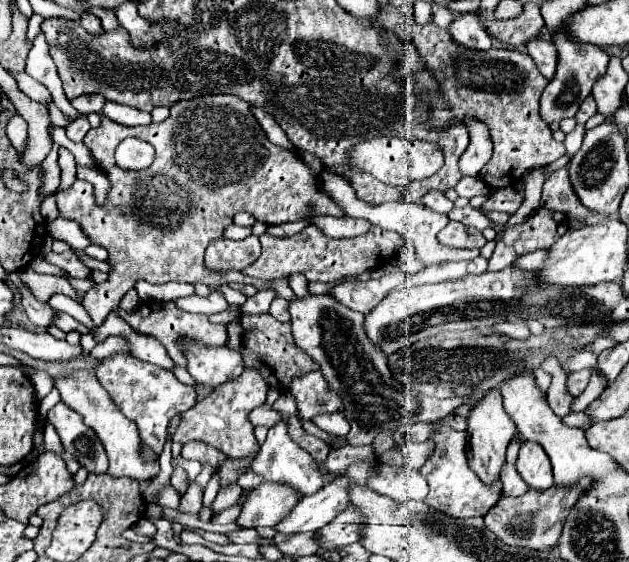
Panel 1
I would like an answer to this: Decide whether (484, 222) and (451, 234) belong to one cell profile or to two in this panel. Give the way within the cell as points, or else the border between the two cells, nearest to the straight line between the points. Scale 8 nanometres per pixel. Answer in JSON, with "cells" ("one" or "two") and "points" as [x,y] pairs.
{"cells":"two","points":[[450,221],[462,222],[463,224],[465,224],[465,226],[469,226],[470,228],[477,228],[480,232],[482,232]]}

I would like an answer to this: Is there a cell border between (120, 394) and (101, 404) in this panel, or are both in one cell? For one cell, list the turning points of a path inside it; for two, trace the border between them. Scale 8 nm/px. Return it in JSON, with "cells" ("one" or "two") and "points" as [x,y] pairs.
{"cells":"two","points":[[95,373],[96,379],[109,393],[115,406],[137,425],[142,443]]}

